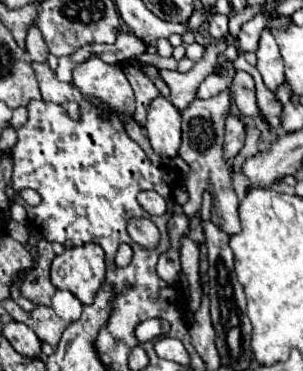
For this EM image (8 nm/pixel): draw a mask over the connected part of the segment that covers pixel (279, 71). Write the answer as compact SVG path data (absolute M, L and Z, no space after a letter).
M265 29L259 41L259 49L257 49L257 71L263 77L263 83L269 91L277 91L277 87L285 81L283 75L283 57L279 53L279 45L275 41L275 37Z

